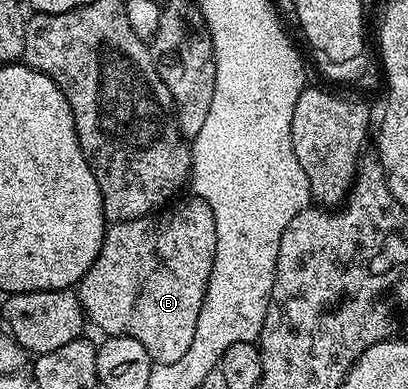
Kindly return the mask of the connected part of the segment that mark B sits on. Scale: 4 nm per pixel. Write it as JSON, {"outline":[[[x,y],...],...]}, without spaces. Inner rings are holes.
{"outline":[[[192,195],[189,198],[181,205],[173,204],[146,216],[109,224],[104,230],[98,259],[94,259],[90,271],[86,271],[78,286],[84,316],[101,329],[101,334],[138,339],[138,343],[146,347],[153,362],[158,365],[174,363],[190,349],[200,300],[204,297],[214,263],[214,211],[210,211],[201,197]]]}

